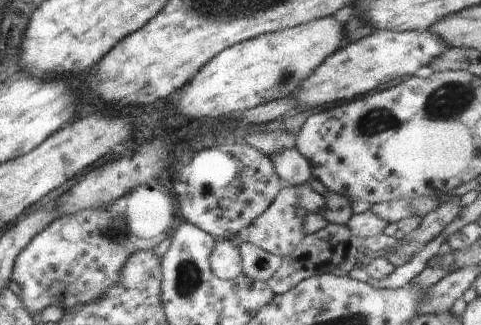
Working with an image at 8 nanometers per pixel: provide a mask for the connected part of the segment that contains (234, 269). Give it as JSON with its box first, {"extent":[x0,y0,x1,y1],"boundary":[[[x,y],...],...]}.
{"extent":[209,240,243,280],"boundary":[[[217,240],[210,254],[209,264],[213,274],[223,280],[242,277],[243,267],[239,240]]]}

